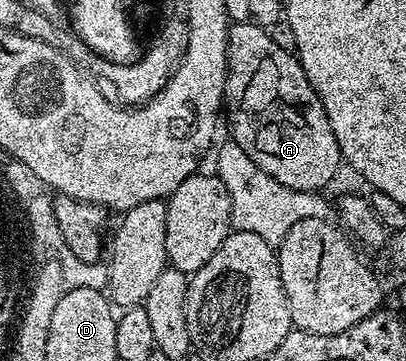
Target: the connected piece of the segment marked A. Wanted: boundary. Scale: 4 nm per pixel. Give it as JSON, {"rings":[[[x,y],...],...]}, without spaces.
{"rings":[[[251,20],[232,22],[228,28],[228,75],[223,109],[226,111],[226,122],[228,118],[228,126],[232,129],[231,141],[237,142],[242,152],[246,152],[246,156],[262,168],[262,172],[270,172],[270,176],[274,176],[278,184],[286,184],[286,188],[323,191],[323,186],[342,167],[334,128],[330,128],[326,108],[322,108],[322,100],[318,100],[310,80],[306,80],[299,58],[291,50],[278,48],[271,33]]]}

